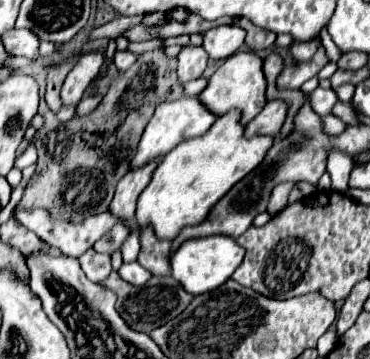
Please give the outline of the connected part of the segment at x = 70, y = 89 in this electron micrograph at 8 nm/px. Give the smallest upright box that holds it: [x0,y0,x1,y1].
[62,50,104,106]

